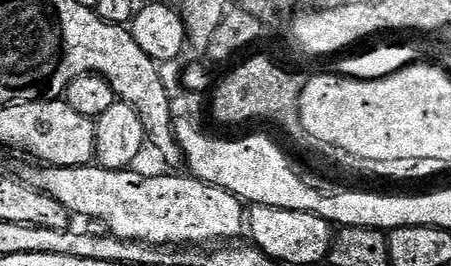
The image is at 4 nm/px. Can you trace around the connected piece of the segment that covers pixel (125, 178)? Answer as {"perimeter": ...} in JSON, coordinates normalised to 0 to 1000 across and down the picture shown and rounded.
{"perimeter":[[[224,624],[75,628],[84,632],[44,647],[47,673],[124,744],[124,759],[142,759],[166,816],[186,812],[193,831],[215,835],[262,902],[308,902],[361,925],[466,925],[477,910],[525,906],[534,891],[528,883],[541,872],[539,756],[506,714],[432,677],[419,654],[313,662],[299,639]]]}

